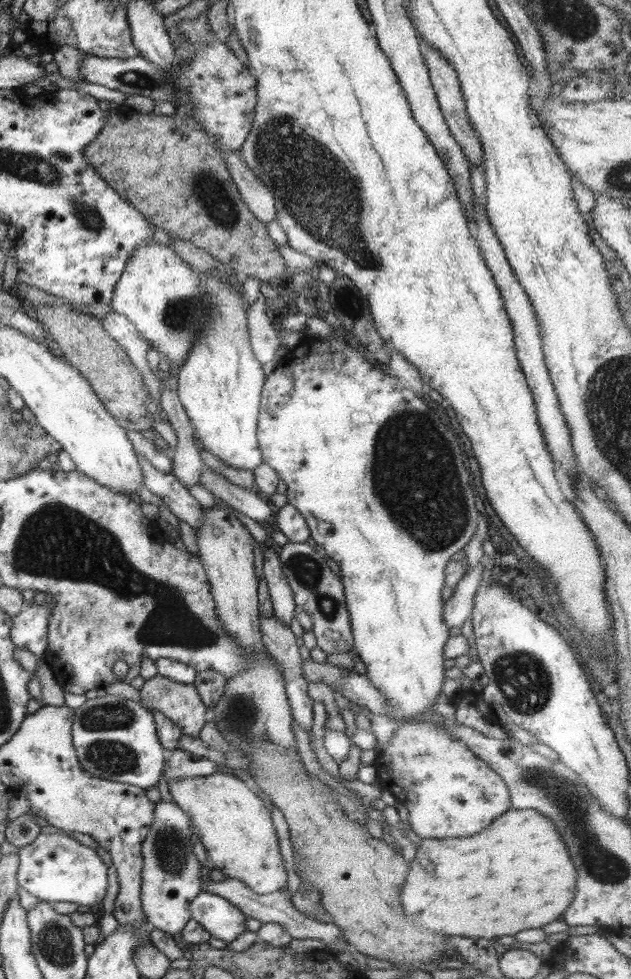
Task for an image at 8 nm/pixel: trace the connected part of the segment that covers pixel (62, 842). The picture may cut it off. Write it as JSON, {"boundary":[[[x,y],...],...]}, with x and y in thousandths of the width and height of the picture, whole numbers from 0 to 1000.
{"boundary":[[[63,851],[48,862],[32,866],[30,885],[25,891],[27,902],[43,909],[52,918],[86,921],[116,921],[127,925],[141,925],[155,932],[155,921],[162,920],[171,907],[170,885],[152,868],[135,864],[124,858],[98,851]]]}

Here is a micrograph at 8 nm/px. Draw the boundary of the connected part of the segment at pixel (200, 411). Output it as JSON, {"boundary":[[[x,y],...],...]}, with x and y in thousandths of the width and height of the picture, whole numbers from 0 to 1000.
{"boundary":[[[336,279],[315,282],[319,293],[334,308],[334,320],[325,327],[315,342],[306,347],[293,369],[281,380],[281,402],[304,430],[309,445],[341,467],[366,477],[401,481],[418,473],[407,450],[407,431],[414,414],[414,401],[422,382],[415,371],[406,366],[398,354],[398,343],[391,324],[393,312],[372,299],[352,283]]]}

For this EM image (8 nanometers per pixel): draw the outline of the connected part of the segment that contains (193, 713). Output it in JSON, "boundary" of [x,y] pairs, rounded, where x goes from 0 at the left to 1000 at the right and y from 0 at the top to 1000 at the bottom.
{"boundary":[[[257,689],[230,695],[223,707],[225,721],[257,728],[273,735],[288,751],[314,754],[326,742],[330,721],[320,717],[306,699],[287,698]]]}

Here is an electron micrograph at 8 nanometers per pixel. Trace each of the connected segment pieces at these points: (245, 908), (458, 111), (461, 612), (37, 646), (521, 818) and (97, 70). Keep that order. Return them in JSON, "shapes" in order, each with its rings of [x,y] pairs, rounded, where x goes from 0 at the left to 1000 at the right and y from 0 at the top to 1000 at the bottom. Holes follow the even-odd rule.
{"shapes":[[[[325,898],[319,910],[334,911],[352,915],[358,919],[363,919],[371,925],[376,925],[391,937],[404,938],[410,945],[437,942],[460,954],[463,958],[472,958],[472,960],[482,960],[482,958],[501,958],[512,960],[517,970],[526,974],[536,972],[552,972],[558,969],[558,966],[547,960],[542,951],[526,942],[512,943],[485,936],[480,932],[475,932],[461,920],[460,913],[456,912],[455,903],[437,911],[428,913],[406,913],[390,902],[377,898],[358,898],[352,901],[336,900],[336,902],[326,902]]],[[[669,41],[667,54],[680,72],[683,85],[689,90],[691,102],[697,108],[707,128],[710,128],[710,132],[716,136],[716,140],[723,142],[743,165],[753,165],[754,169],[761,169],[767,163],[767,154],[758,141],[758,135],[753,135],[751,128],[745,127],[745,121],[739,116],[739,104],[735,104],[732,89],[721,69],[713,65],[713,62],[705,60],[704,56],[699,56],[696,51],[678,47]]],[[[759,576],[742,579],[740,585],[726,594],[723,604],[704,616],[700,634],[710,642],[731,641],[737,635],[746,632],[751,623],[751,611],[769,584],[767,579]]],[[[52,618],[38,622],[21,631],[16,653],[24,661],[36,662],[57,669],[62,674],[70,672],[74,660],[76,632],[82,622],[71,619]]],[[[808,825],[758,854],[669,857],[635,907],[643,936],[688,952],[778,961],[886,940],[911,916],[916,893],[880,846],[881,843],[853,828]]],[[[349,41],[322,43],[307,47],[304,62],[293,65],[284,63],[281,69],[255,72],[236,61],[219,56],[212,58],[162,59],[135,53],[125,68],[125,74],[135,78],[135,82],[146,86],[155,86],[177,92],[187,92],[201,98],[223,96],[246,104],[269,104],[279,109],[293,109],[301,112],[303,120],[315,125],[320,133],[338,140],[344,147],[380,154],[393,136],[399,132],[399,115],[406,108],[407,82],[399,72]],[[277,92],[298,95],[303,100],[288,105],[288,100],[277,100]]]]}

